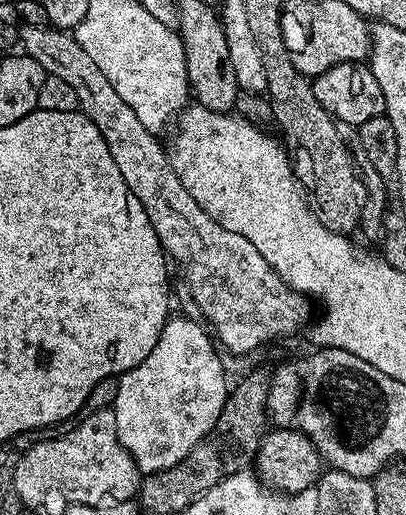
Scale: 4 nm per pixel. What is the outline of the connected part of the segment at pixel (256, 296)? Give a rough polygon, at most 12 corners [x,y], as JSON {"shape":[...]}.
{"shape":[[72,32],[19,45],[75,87],[222,346],[310,320],[310,298],[179,183]]}

